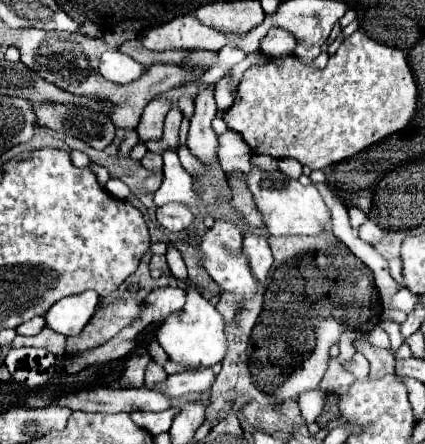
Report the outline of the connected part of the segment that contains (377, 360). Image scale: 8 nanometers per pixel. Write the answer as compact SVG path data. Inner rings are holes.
M355 343L354 347L368 359L370 378L381 378L394 373L395 359L388 350L376 348L369 343Z

